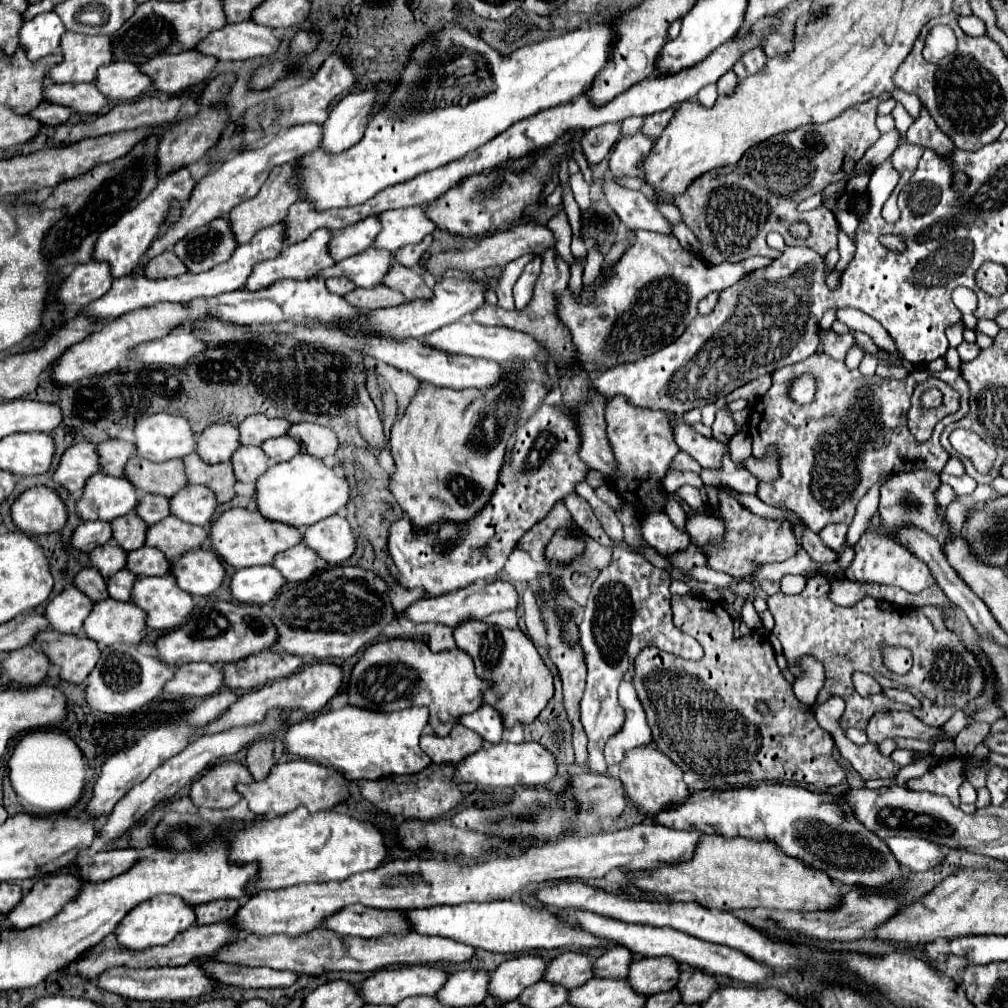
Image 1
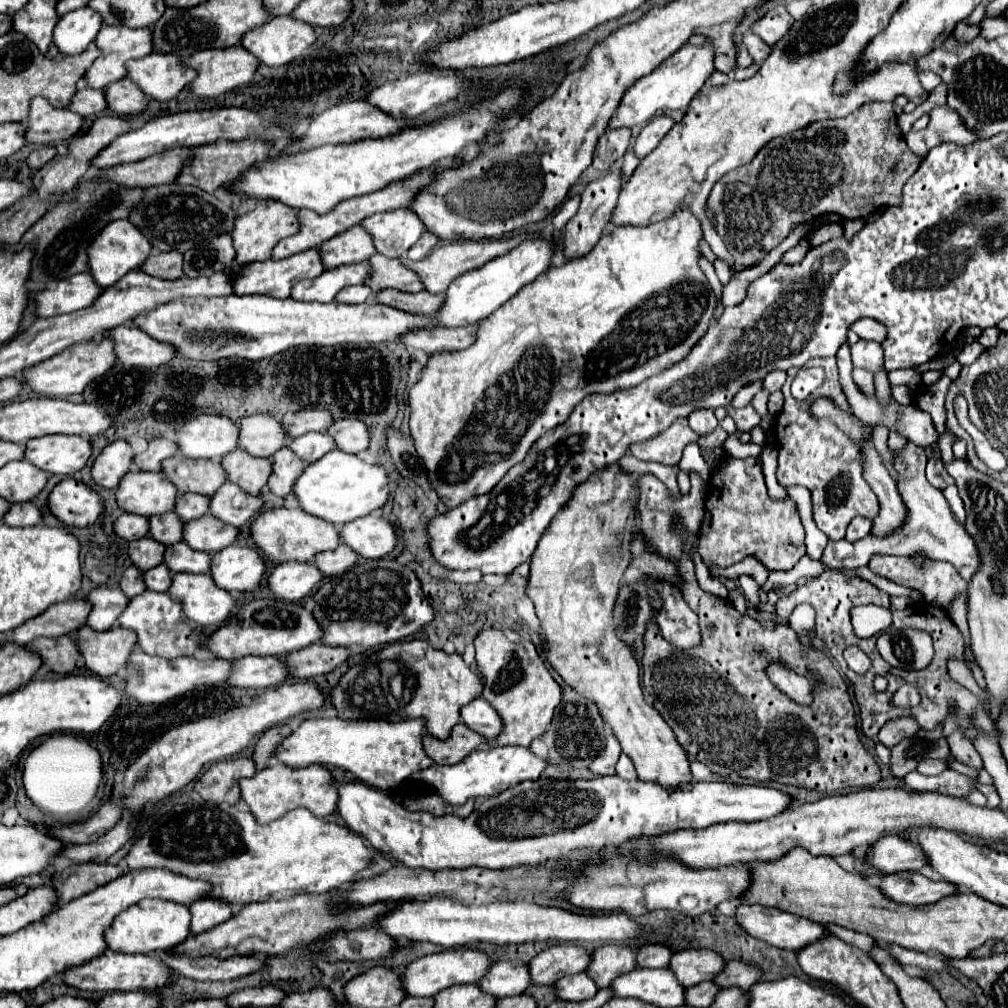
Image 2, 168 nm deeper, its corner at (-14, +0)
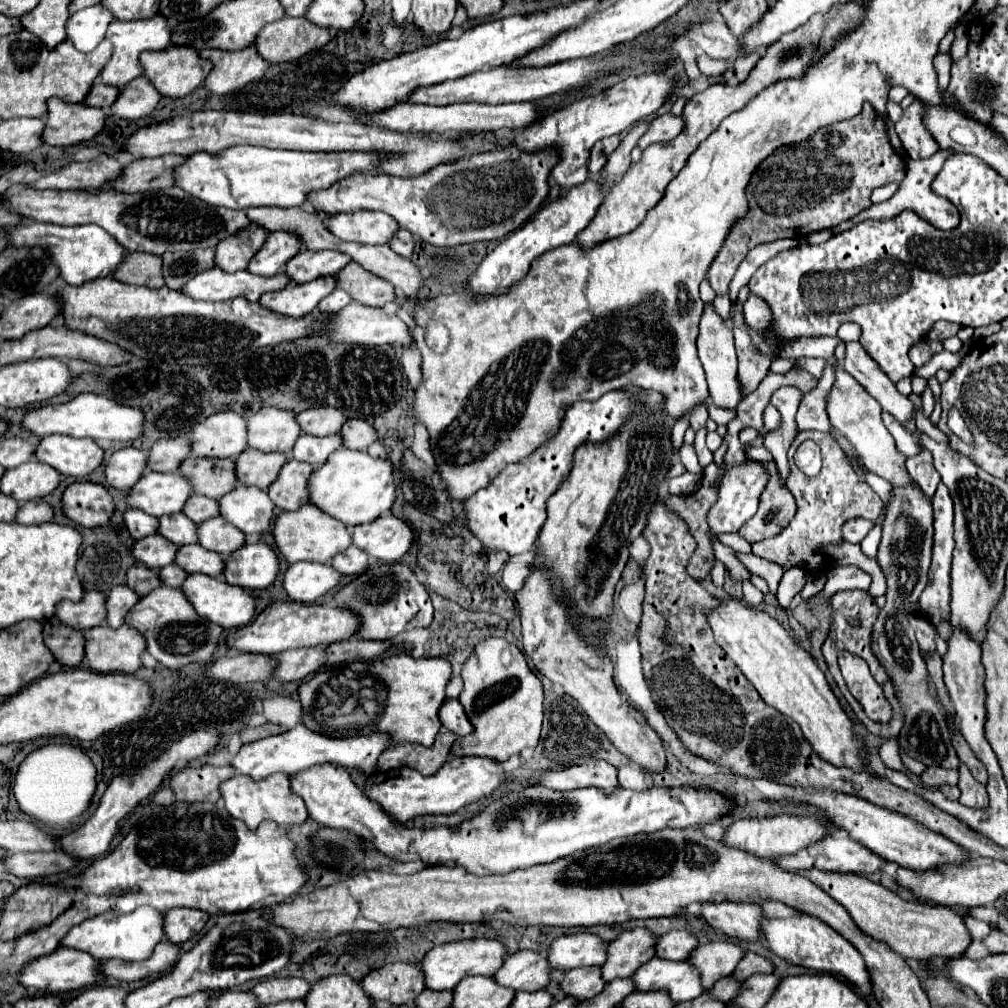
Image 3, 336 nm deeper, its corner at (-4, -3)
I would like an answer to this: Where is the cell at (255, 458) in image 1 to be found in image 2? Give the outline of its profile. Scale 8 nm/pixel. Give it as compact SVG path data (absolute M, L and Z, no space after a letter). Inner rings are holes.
M290 448L278 450L278 454L272 456L272 462L274 462L274 470L272 470L268 486L276 496L284 498L284 496L288 496L292 492L294 482L304 472L306 464Z

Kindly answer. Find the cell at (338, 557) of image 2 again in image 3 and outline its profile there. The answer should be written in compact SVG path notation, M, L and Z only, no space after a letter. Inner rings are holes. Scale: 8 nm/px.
M350 545L344 553L338 553L338 555L330 561L330 565L332 565L338 573L342 573L342 575L362 573L362 571L368 567L368 563L370 563L368 555L366 555L364 551L360 551L360 549L356 549L354 545Z

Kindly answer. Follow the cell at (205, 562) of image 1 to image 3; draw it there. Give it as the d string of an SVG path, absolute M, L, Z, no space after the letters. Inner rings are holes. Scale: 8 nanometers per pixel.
M248 543L232 551L224 563L224 581L242 589L266 589L278 573L278 557L264 543Z

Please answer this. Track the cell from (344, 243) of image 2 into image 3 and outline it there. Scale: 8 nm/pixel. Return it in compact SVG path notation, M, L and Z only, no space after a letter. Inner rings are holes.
M302 247L300 253L286 263L286 275L294 283L306 283L306 281L312 281L316 277L336 275L350 261L352 259L346 253L336 253L336 249L312 251L312 249Z

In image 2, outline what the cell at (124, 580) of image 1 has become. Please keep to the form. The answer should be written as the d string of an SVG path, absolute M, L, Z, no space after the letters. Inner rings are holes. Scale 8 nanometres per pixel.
M160 564L154 570L144 572L144 582L146 582L148 590L166 592L170 588L170 584L172 584L172 572L168 570L166 564Z

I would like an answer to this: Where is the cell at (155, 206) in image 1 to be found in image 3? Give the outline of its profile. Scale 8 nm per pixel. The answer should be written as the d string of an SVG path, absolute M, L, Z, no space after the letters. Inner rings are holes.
M32 223L28 227L12 227L10 231L10 245L40 245L46 247L60 267L60 277L68 285L84 285L86 281L108 277L116 271L120 261L128 255L128 251L114 239L108 237L104 229L98 225L78 225L78 227L60 227L52 223Z

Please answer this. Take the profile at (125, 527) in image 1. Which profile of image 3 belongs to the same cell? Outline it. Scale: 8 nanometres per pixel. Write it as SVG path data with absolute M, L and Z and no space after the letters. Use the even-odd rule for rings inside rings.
M182 513L176 515L168 515L168 517L160 517L158 519L158 533L162 537L166 537L168 541L194 541L196 543L196 523L192 523L188 517L184 517Z

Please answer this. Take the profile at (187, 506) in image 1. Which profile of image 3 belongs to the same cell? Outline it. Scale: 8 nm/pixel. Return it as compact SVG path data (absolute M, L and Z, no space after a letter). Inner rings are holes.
M238 487L218 499L220 517L242 533L262 533L270 527L274 503L268 499L266 491L258 487Z

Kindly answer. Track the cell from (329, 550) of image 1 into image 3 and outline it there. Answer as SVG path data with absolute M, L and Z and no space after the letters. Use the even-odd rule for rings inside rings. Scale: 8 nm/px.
M384 513L372 523L356 525L352 533L352 543L358 549L386 563L398 561L412 547L412 541L412 529L392 513Z

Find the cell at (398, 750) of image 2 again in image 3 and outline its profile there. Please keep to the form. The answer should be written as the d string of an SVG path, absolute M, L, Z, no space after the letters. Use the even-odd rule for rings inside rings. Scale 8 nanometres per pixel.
M304 723L296 725L294 729L282 733L282 735L274 735L274 737L266 737L248 745L242 745L240 753L232 759L232 765L236 769L236 773L248 775L252 779L264 779L272 773L288 773L294 775L302 769L310 769L314 765L322 765L322 763L332 763L332 765L342 765L342 767L352 767L358 773L362 773L364 777L370 777L372 773L378 773L378 757L380 753L384 753L384 749L390 747L392 737L388 737L388 733L370 733L370 735L354 735L354 737L326 737L320 735L316 731L310 731Z

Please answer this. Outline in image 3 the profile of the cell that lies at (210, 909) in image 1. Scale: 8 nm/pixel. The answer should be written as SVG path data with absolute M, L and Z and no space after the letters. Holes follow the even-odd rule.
M170 909L164 913L164 935L178 945L190 941L198 937L208 917L208 913L200 913L196 909Z

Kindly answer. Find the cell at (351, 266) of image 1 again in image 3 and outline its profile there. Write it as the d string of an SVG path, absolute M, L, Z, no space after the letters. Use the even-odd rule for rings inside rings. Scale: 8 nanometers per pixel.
M318 277L304 285L288 285L280 291L264 293L260 297L260 305L270 311L288 315L288 317L302 317L316 309L316 305L336 289L336 277Z

